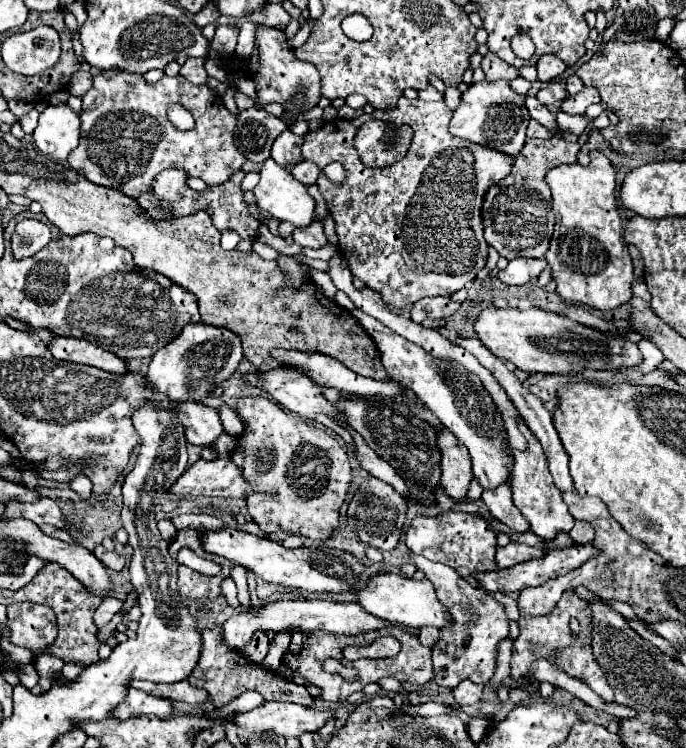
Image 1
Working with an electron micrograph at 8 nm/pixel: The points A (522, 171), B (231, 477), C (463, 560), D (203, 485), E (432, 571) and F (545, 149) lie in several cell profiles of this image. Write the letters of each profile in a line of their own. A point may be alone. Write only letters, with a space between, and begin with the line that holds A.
A F
B D
C
E

